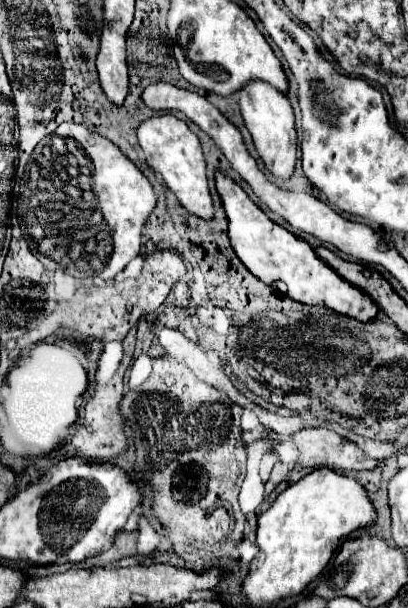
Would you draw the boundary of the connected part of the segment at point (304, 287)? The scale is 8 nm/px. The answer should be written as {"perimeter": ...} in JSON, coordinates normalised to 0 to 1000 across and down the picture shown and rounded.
{"perimeter":[[[551,283],[527,286],[527,303],[561,359],[566,405],[615,451],[738,500],[797,503],[885,530],[909,530],[929,523],[929,503],[914,497],[909,487],[821,451],[821,444],[811,444],[792,428],[777,424],[772,411],[748,395],[664,365],[654,352]]]}

